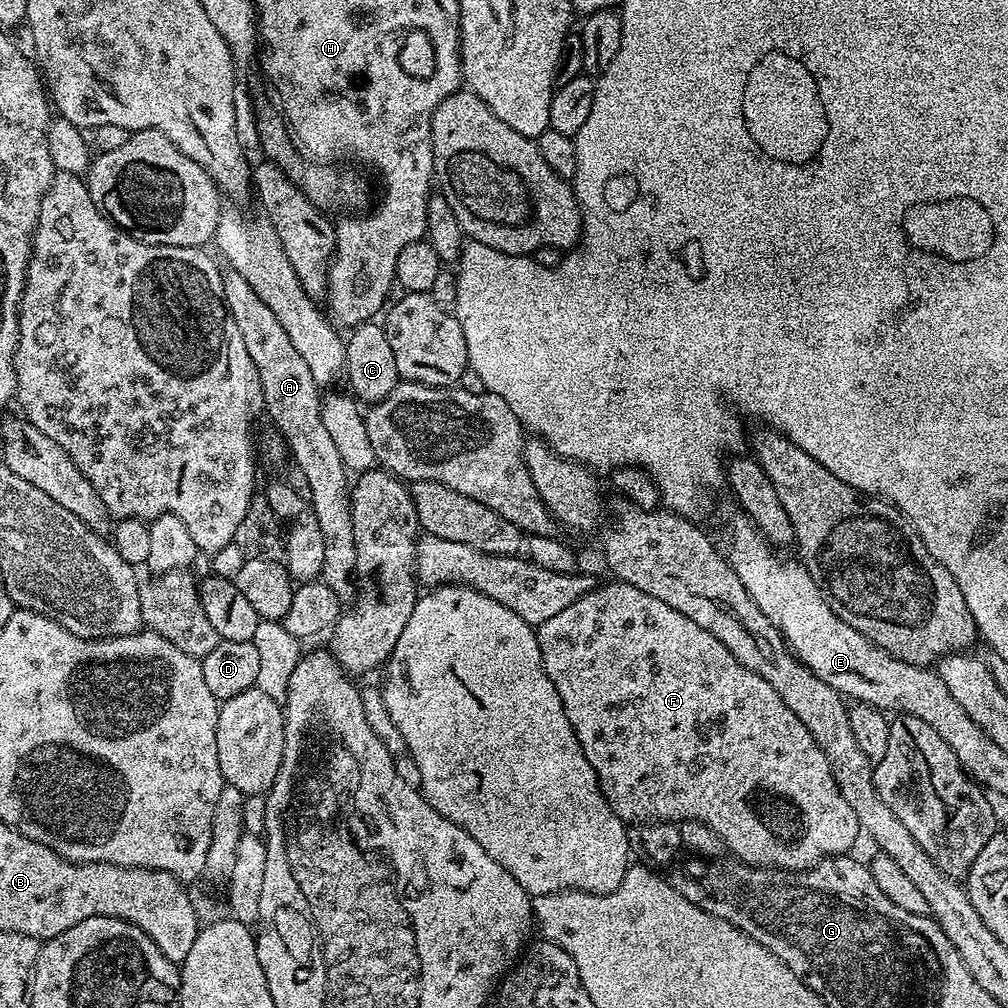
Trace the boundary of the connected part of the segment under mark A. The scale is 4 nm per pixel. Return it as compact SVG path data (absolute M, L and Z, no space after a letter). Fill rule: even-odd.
M231 270L225 271L223 278L224 305L228 307L234 322L238 322L242 342L246 342L246 350L258 370L264 395L264 412L276 423L275 431L282 437L290 453L291 463L302 468L311 487L312 513L314 518L318 518L318 530L322 530L325 546L319 579L330 586L334 594L338 594L341 605L351 605L356 598L356 547L350 503L350 476L322 422L321 389L314 382L314 374L310 374L306 361L298 355L298 350L294 350L286 329L270 311L270 306L266 306L266 302L262 302L262 298L250 290L250 282L246 282L242 274Z

